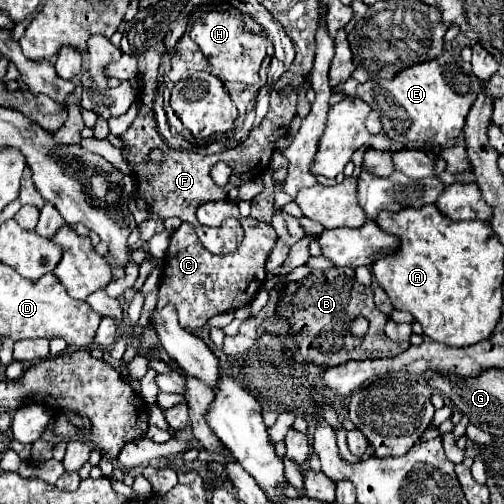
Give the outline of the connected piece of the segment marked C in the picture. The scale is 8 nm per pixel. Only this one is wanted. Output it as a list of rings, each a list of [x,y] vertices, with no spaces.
[[[240,217],[240,223],[244,227],[244,241],[234,253],[228,255],[208,253],[188,223],[182,223],[180,229],[172,233],[160,275],[158,307],[168,303],[176,305],[182,327],[186,329],[204,327],[210,317],[242,307],[242,303],[252,301],[254,295],[260,291],[266,279],[264,263],[278,235],[272,225],[266,225],[252,217]]]

